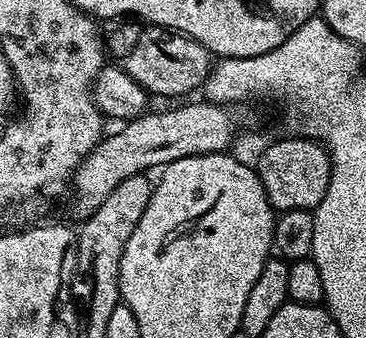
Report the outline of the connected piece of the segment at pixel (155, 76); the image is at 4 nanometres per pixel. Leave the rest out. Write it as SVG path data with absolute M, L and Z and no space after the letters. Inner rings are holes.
M122 21L118 28L104 39L104 47L113 62L128 77L132 77L151 96L186 95L203 86L210 76L212 56L204 45L187 35L177 34L155 23L145 21Z

